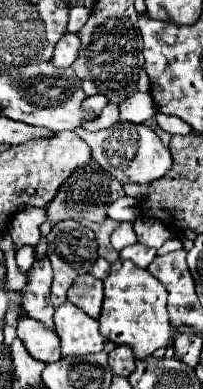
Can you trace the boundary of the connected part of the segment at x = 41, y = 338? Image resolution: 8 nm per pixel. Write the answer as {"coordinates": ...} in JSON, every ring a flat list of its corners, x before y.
{"coordinates":[[22,316,18,320,18,338,24,342,28,354,32,354,32,358,44,364,50,364,62,358,60,356,60,338,56,338,54,330,50,330,42,322]]}

